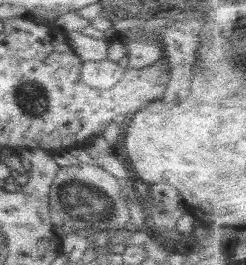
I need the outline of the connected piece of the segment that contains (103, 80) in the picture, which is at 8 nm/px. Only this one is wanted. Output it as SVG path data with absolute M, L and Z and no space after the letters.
M107 58L98 62L81 64L81 81L92 88L112 88L126 74L126 69Z

